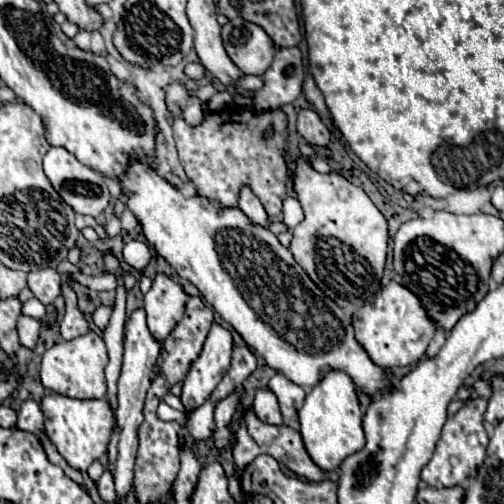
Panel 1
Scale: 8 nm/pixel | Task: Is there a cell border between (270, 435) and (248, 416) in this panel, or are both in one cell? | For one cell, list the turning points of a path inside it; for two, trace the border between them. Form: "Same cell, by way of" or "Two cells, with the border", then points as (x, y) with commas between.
Same cell, by way of (255, 434)

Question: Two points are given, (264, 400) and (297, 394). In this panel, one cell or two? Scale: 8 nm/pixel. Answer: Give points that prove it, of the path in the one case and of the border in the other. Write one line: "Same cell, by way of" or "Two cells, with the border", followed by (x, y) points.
Two cells, with the border (267, 387), (270, 388), (272, 392), (274, 392), (276, 398), (278, 399), (279, 407), (283, 416), (283, 423)

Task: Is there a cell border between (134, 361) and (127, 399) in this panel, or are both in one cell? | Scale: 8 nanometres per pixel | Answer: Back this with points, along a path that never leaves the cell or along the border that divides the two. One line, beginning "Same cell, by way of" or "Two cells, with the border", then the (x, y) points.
Same cell, by way of (136, 380)

